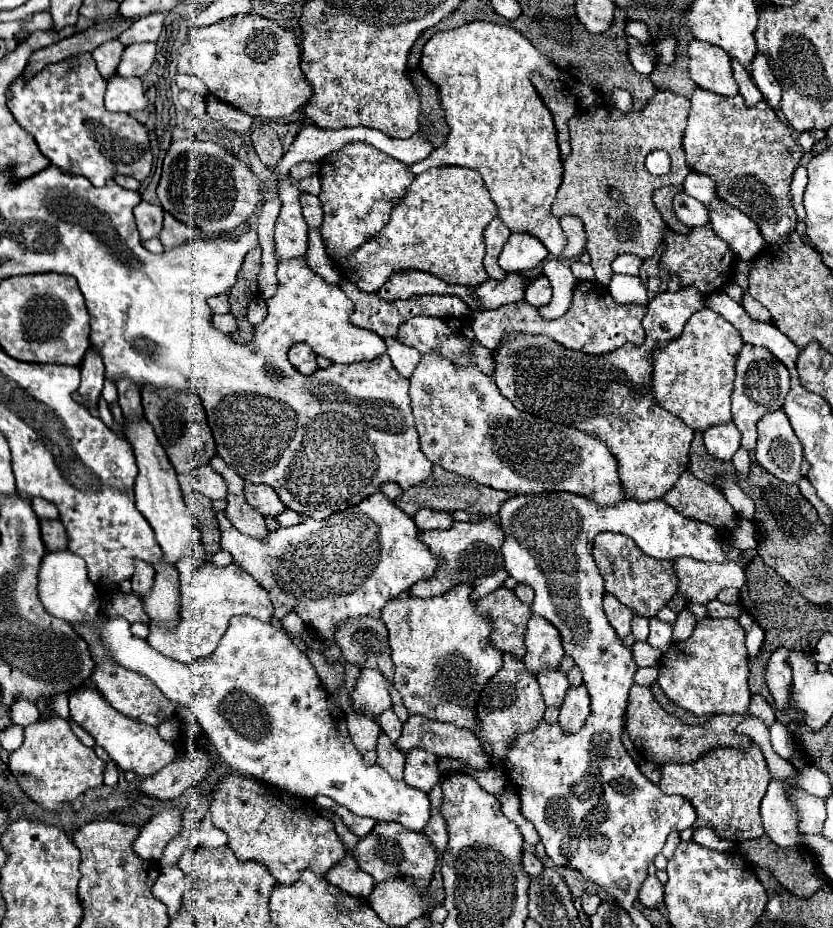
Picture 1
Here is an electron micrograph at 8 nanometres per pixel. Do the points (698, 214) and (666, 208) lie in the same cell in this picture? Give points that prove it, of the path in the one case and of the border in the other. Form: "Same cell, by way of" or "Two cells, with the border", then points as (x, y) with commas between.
Two cells, with the border (677, 194), (672, 201), (673, 210), (675, 211), (677, 218), (682, 223), (685, 223), (687, 226), (689, 226), (689, 228), (692, 229)

